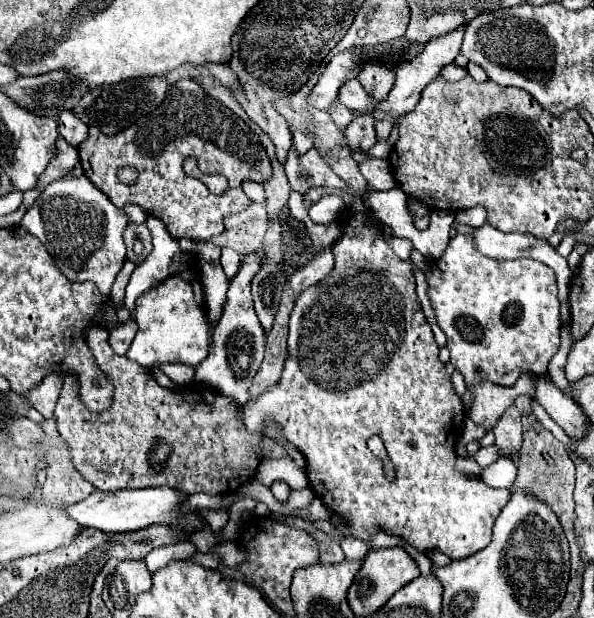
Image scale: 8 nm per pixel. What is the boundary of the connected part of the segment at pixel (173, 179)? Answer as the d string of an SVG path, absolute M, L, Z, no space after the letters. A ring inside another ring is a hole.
M181 79L179 83L171 85L165 103L155 113L151 113L149 117L143 117L141 121L133 123L129 129L125 129L113 137L103 135L97 127L89 127L89 137L77 149L79 149L81 167L97 189L101 189L117 207L139 205L145 213L159 217L175 239L187 237L187 239L195 239L195 241L197 239L205 241L215 235L221 235L223 217L229 213L239 213L251 203L247 199L247 195L243 193L241 183L245 179L263 183L271 177L271 163L269 163L265 149L261 147L257 135L231 109L221 105L217 99L209 97L201 89L199 83L193 83L193 79ZM187 157L195 157L199 163L199 169L203 173L225 175L229 179L227 191L221 197L211 195L199 179L185 175L185 171L181 169L181 161L185 161ZM121 167L135 167L139 171L139 177L133 185L123 185L117 179L117 169L121 169Z

